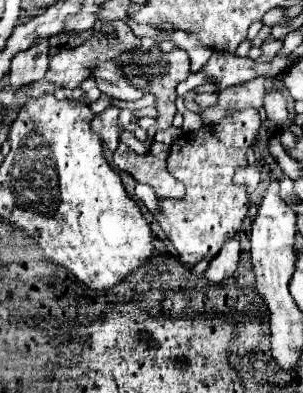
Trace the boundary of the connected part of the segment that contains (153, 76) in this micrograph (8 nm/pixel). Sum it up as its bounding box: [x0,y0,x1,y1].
[120,47,190,129]

